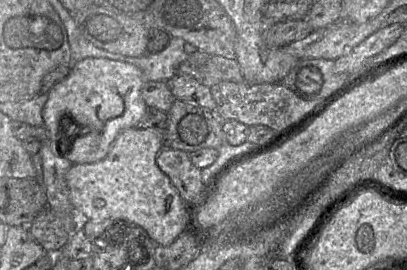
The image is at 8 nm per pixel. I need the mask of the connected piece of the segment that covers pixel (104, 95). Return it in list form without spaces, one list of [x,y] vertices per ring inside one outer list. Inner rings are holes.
[[[92,57],[73,62],[70,74],[48,93],[43,109],[53,152],[72,164],[103,159],[117,135],[124,129],[137,127],[146,114],[148,106],[141,96],[144,82],[143,72],[130,63]],[[65,116],[69,121],[62,124]]]

